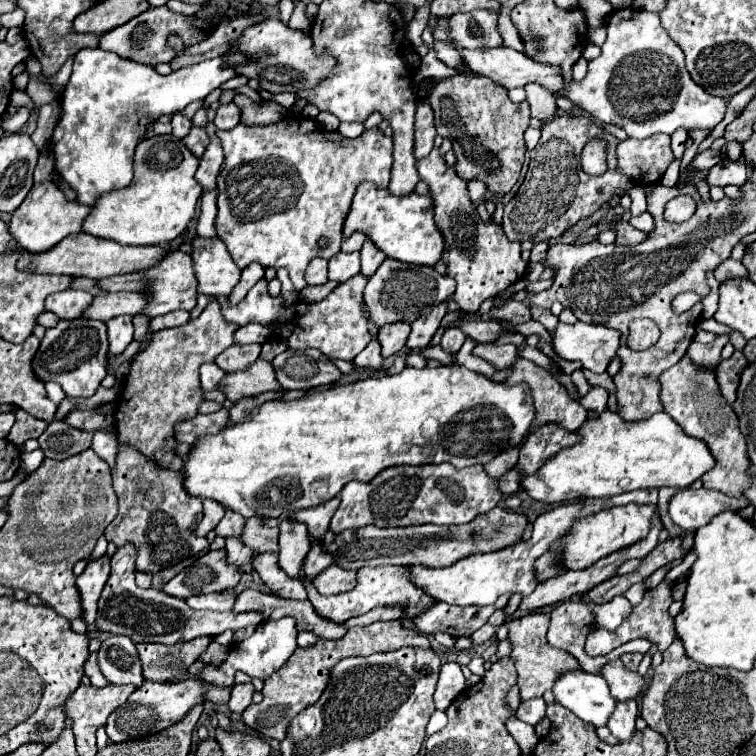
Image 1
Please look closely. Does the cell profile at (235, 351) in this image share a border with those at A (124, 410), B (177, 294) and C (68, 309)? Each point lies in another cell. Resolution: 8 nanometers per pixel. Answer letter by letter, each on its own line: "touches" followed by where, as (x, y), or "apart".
A: touches (222, 351)
B: apart
C: apart

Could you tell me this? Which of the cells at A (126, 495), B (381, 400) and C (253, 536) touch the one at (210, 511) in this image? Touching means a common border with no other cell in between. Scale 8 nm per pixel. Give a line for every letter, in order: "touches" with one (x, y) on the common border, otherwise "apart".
A: touches (200, 520)
B: touches (216, 501)
C: apart

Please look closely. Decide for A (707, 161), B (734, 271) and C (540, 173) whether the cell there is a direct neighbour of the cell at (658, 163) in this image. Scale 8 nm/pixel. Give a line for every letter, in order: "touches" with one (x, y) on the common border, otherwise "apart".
A: apart
B: apart
C: touches (617, 167)

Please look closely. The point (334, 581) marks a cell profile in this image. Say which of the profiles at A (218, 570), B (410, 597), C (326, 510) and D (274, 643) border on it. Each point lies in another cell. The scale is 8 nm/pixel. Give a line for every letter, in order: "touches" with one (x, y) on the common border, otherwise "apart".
A: apart
B: touches (337, 593)
C: apart
D: apart

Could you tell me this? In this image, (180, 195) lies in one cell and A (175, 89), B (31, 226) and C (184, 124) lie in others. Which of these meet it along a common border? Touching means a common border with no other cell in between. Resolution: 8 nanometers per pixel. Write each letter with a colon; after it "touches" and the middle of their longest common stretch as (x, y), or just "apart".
A: touches (132, 176)
B: touches (84, 218)
C: touches (176, 137)

